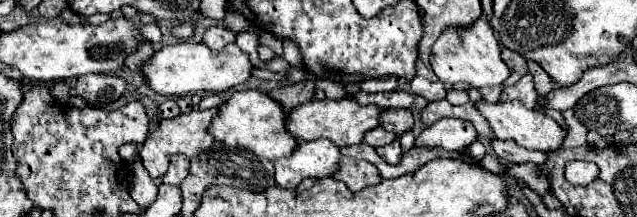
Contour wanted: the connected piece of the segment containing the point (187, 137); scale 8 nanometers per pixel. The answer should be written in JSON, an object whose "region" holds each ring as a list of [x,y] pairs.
{"region":[[[218,106],[210,108],[210,110],[192,110],[188,114],[180,114],[172,120],[160,120],[158,128],[146,138],[146,142],[140,150],[142,162],[144,162],[146,170],[150,172],[150,176],[154,180],[160,180],[168,170],[168,156],[172,156],[172,154],[186,154],[188,158],[192,158],[192,156],[198,156],[200,152],[204,152],[206,148],[210,148],[216,142],[216,138],[208,132],[208,126],[212,124],[216,114],[218,114]]]}

